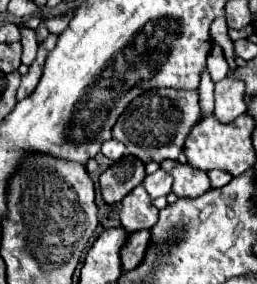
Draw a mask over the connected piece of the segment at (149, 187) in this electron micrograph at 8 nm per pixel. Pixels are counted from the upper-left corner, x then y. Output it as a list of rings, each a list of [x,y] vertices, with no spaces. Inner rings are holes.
[[[162,168],[150,176],[144,178],[144,188],[152,198],[168,196],[172,190],[172,176],[168,176]]]

